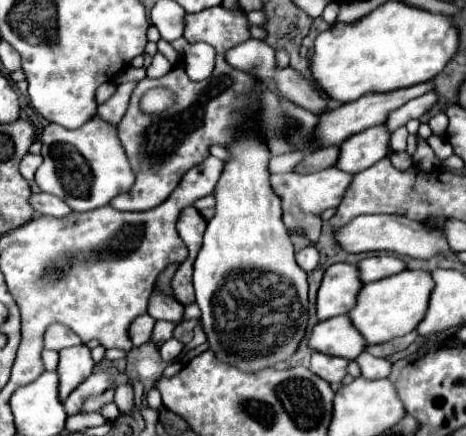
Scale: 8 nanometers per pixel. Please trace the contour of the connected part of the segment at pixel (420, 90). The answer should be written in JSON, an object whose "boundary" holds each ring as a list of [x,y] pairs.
{"boundary":[[[423,82],[423,84],[415,84],[415,86],[409,86],[409,88],[403,88],[403,90],[391,90],[391,94],[367,94],[363,98],[357,98],[355,102],[347,102],[343,106],[331,110],[331,114],[327,112],[327,114],[319,116],[319,126],[315,130],[315,136],[319,138],[321,146],[341,144],[343,140],[347,140],[349,136],[353,136],[357,132],[363,132],[363,130],[367,130],[371,126],[377,126],[377,124],[383,124],[393,110],[397,110],[399,106],[407,104],[409,100],[413,100],[413,98],[417,98],[421,94],[427,94],[431,90],[433,90],[431,82]]]}

